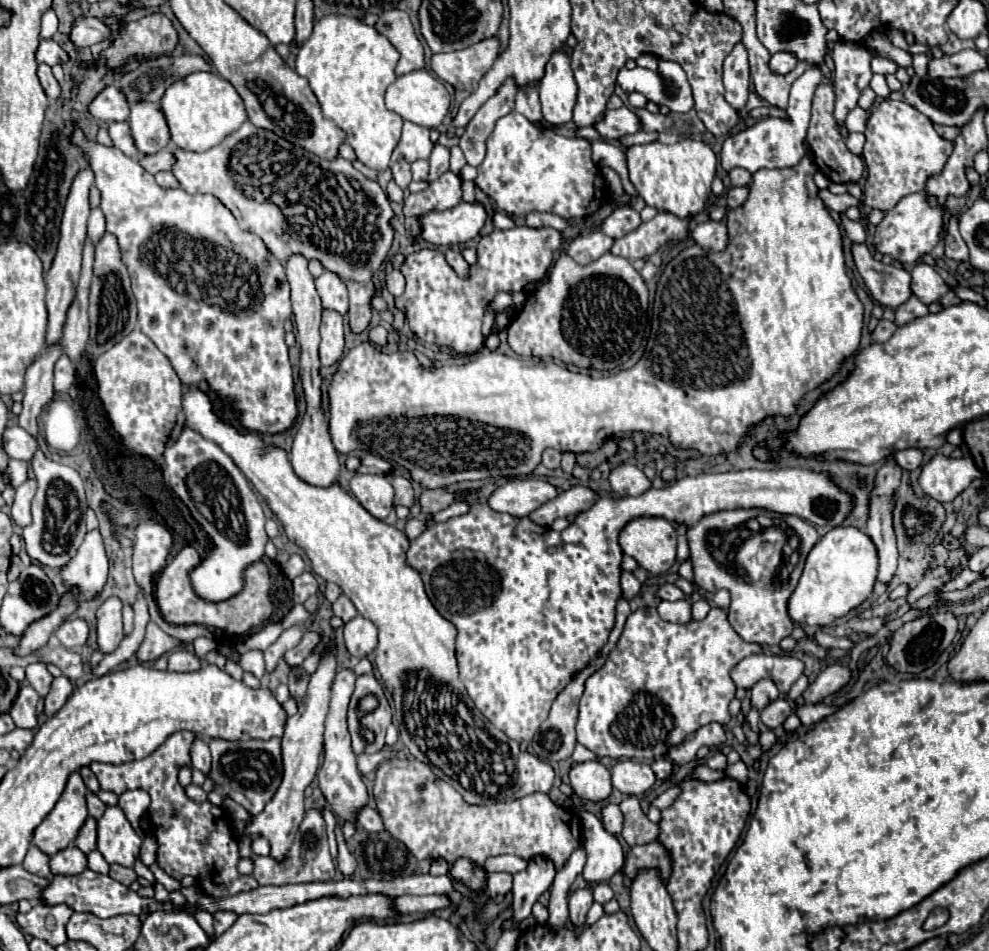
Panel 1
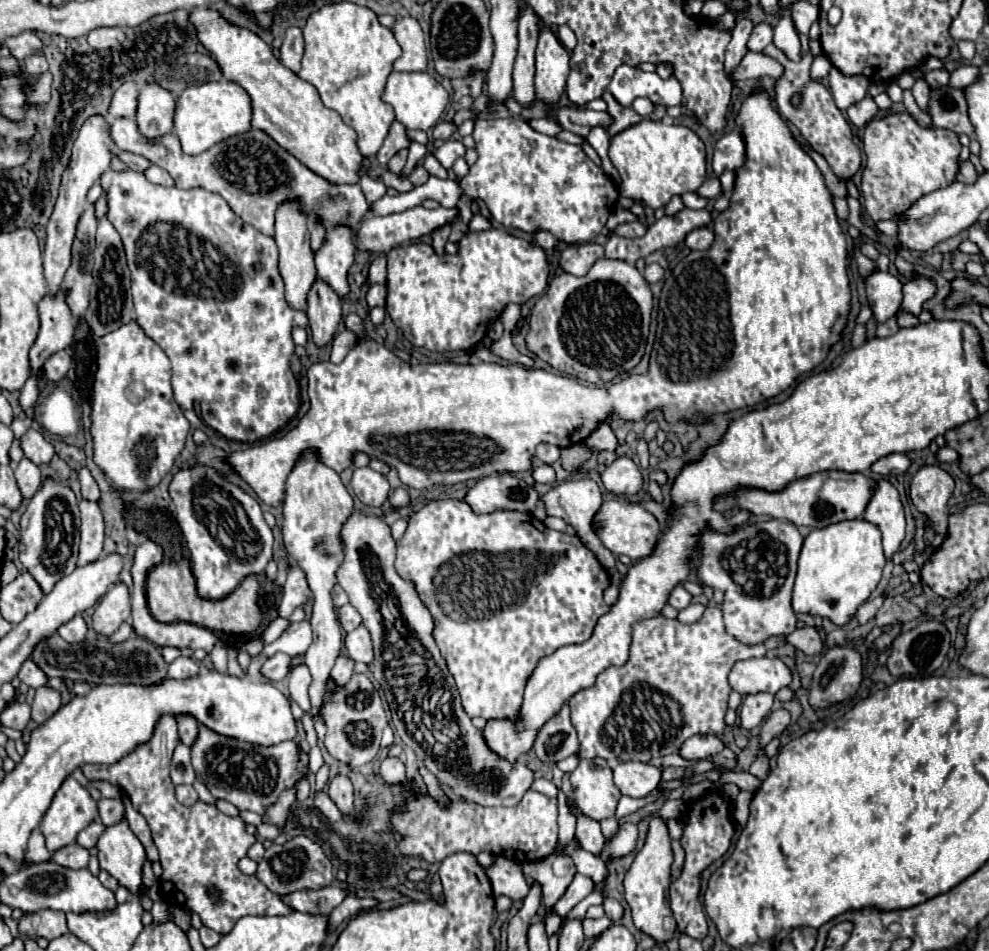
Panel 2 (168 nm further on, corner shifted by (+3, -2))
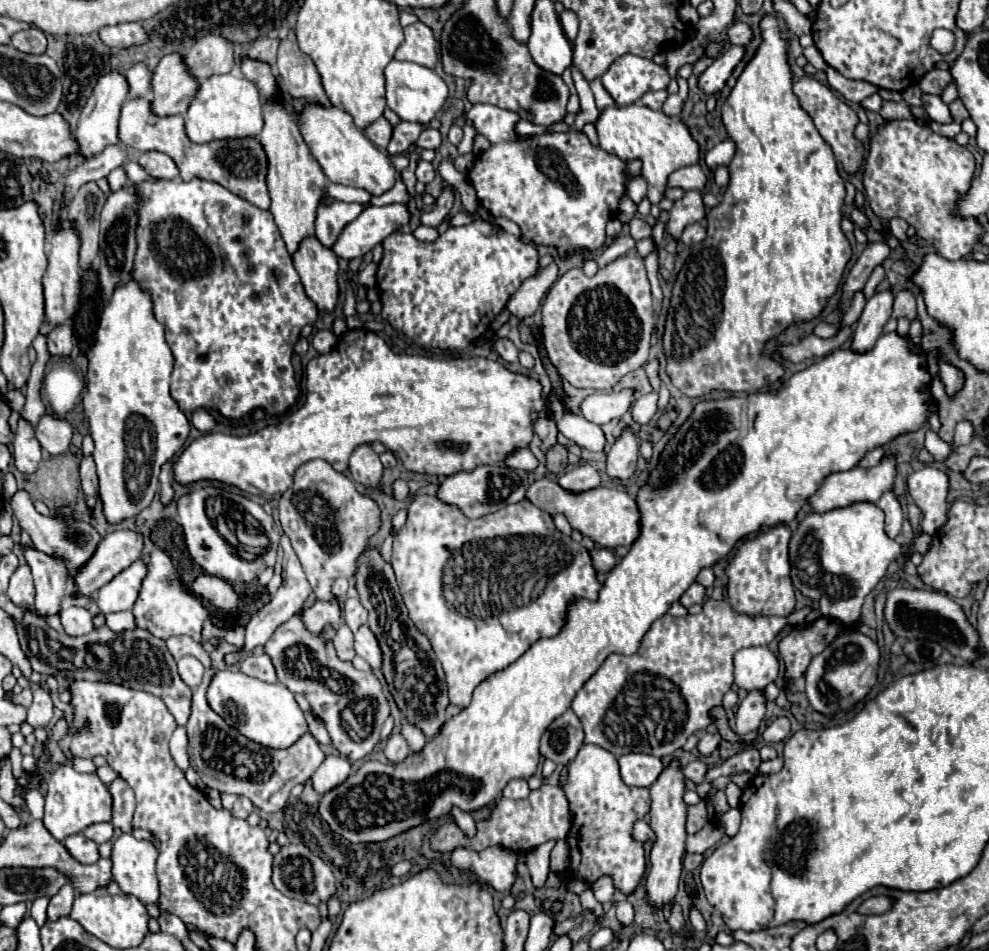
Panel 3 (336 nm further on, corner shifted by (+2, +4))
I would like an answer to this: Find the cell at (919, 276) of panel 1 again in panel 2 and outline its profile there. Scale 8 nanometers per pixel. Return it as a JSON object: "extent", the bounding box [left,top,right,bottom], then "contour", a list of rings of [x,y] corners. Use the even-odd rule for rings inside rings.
{"extent":[901,278,935,316],"contour":[[[915,278],[903,286],[903,302],[901,302],[901,312],[909,312],[913,316],[921,314],[921,306],[927,298],[935,294],[935,286],[927,278]]]}

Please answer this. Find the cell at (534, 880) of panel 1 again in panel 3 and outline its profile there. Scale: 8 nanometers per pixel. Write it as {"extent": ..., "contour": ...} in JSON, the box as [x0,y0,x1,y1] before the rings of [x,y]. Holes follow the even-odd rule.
{"extent":[450,846,518,892],"contour":[[[492,846],[482,852],[470,852],[466,848],[456,848],[450,860],[458,870],[474,872],[478,878],[488,882],[498,892],[510,892],[512,884],[518,878],[516,852],[500,848],[500,846]]]}

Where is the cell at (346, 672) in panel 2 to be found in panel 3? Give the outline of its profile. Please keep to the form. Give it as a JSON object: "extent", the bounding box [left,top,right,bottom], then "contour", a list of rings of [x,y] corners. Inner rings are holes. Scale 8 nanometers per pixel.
{"extent":[332,624,356,660],"contour":[[[346,624],[338,626],[338,632],[336,632],[332,644],[334,644],[336,654],[340,656],[340,660],[352,660],[356,656],[354,646],[352,646],[352,630]]]}

